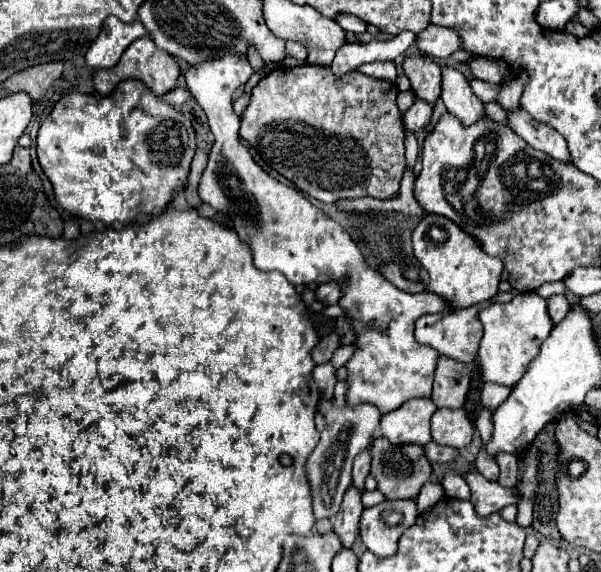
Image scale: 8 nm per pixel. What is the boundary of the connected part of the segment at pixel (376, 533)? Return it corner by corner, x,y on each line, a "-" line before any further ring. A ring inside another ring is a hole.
386,500
364,508
360,518
360,538
366,548
380,556
392,556
398,550
398,538
416,522
416,500

